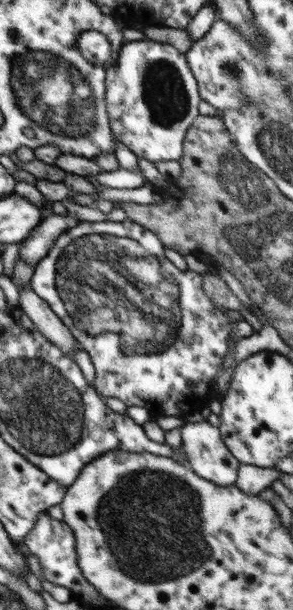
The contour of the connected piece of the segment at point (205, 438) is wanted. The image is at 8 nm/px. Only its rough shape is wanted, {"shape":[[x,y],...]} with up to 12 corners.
{"shape":[[207,420],[181,428],[189,468],[232,487],[241,462]]}

